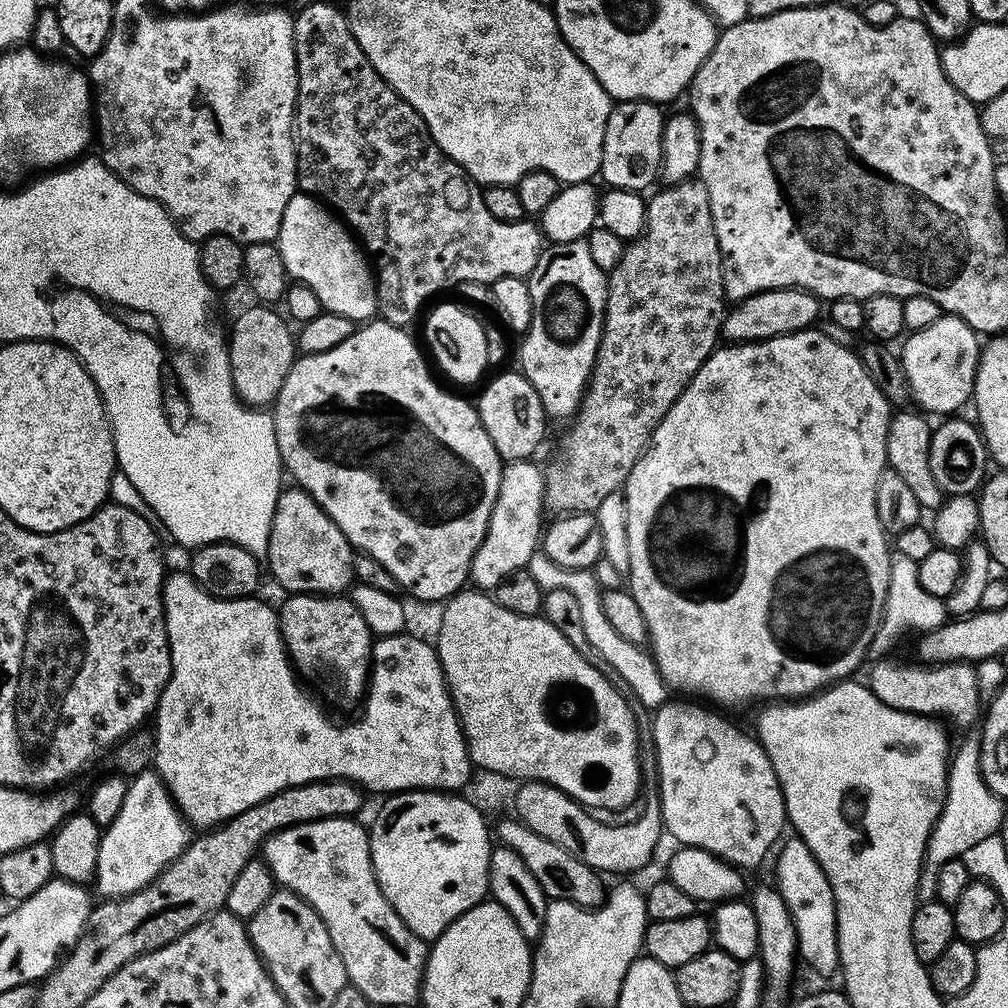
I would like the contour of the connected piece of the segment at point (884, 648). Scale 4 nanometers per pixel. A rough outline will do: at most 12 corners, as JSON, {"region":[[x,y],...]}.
{"region":[[893,551],[884,616],[871,655],[884,658],[907,632],[949,619],[922,590],[919,563]]}

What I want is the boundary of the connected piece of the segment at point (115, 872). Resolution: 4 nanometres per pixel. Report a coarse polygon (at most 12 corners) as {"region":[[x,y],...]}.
{"region":[[157,772],[131,777],[103,829],[94,888],[142,890],[189,825]]}

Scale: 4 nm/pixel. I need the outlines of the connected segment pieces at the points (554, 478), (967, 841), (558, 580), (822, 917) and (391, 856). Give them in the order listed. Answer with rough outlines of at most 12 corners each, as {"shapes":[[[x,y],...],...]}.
{"shapes":[[[710,194],[647,197],[607,273],[549,513],[623,489],[726,315]],[[963,733],[948,795],[924,850],[919,895],[936,873],[997,835],[1005,801],[980,773],[980,734]],[[543,550],[527,571],[543,590],[565,588],[582,609],[594,650],[626,678],[638,702],[669,699],[655,659],[610,626],[602,585]],[[799,838],[779,845],[774,884],[794,918],[799,959],[828,976],[836,904]],[[460,794],[385,800],[378,886],[434,941],[485,903],[489,821]]]}

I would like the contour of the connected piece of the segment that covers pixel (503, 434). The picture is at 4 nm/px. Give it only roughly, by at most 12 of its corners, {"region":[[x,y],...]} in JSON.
{"region":[[519,371],[474,407],[501,461],[532,460],[544,407]]}

